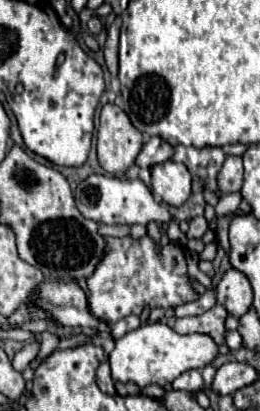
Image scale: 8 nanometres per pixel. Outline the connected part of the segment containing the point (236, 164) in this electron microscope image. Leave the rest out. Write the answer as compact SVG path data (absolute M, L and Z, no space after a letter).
M227 157L217 175L217 187L221 195L229 195L241 189L243 183L243 163L241 157Z

